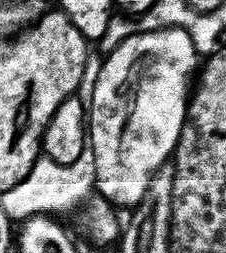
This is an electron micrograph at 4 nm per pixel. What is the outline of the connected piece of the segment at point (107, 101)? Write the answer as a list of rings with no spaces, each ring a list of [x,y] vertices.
[[[173,27],[131,36],[103,61],[103,69],[91,92],[91,104],[89,100],[89,152],[93,157],[93,184],[96,189],[99,187],[98,195],[115,208],[134,210],[145,198],[150,180],[160,171],[158,168],[175,155],[175,147],[187,121],[193,77],[201,68],[201,55],[195,49],[190,33],[184,28]]]

